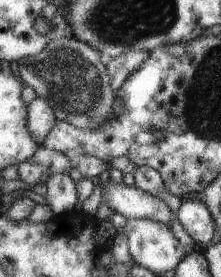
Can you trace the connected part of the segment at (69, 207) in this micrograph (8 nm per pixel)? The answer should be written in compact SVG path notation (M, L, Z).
M52 174L44 183L43 192L54 215L64 215L74 211L76 202L76 184L68 174Z

